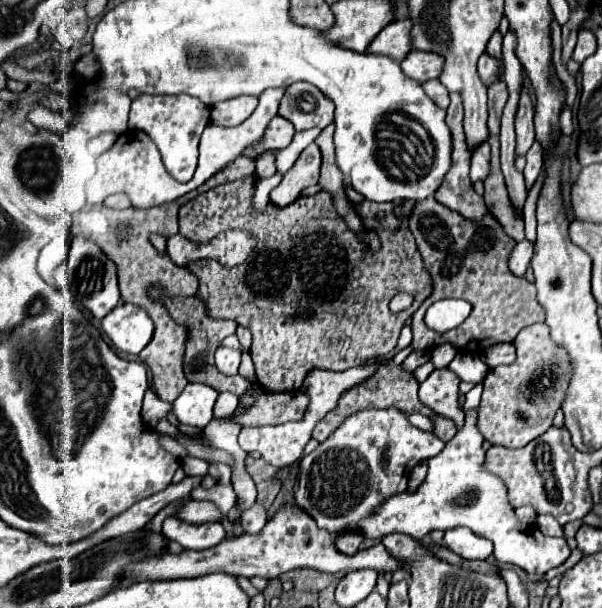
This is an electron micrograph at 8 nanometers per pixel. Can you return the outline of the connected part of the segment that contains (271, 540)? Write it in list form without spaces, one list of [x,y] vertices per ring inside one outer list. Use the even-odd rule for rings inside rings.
[[[284,503],[278,507],[278,511],[268,519],[264,529],[256,535],[242,533],[240,537],[226,539],[220,545],[206,549],[206,551],[184,551],[182,555],[172,555],[164,553],[158,559],[146,559],[142,563],[134,563],[126,569],[122,585],[128,585],[132,581],[142,581],[142,579],[180,579],[180,577],[198,577],[206,573],[230,573],[230,575],[242,575],[242,577],[280,577],[286,571],[292,569],[316,569],[322,573],[348,573],[348,571],[358,571],[358,569],[374,569],[382,573],[394,573],[400,567],[406,567],[402,561],[398,561],[394,555],[386,551],[382,543],[376,543],[370,549],[358,551],[356,555],[346,555],[334,547],[334,539],[328,531],[322,531],[316,527],[314,519],[302,511],[302,507]]]

